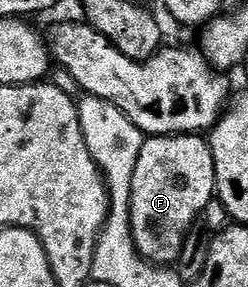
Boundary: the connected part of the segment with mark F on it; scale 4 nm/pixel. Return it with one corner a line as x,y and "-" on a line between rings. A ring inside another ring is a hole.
202,135
153,136
144,139
137,170
133,170
131,225
133,242
146,260
174,265
188,232
200,223
209,202
216,199
215,167
210,143

